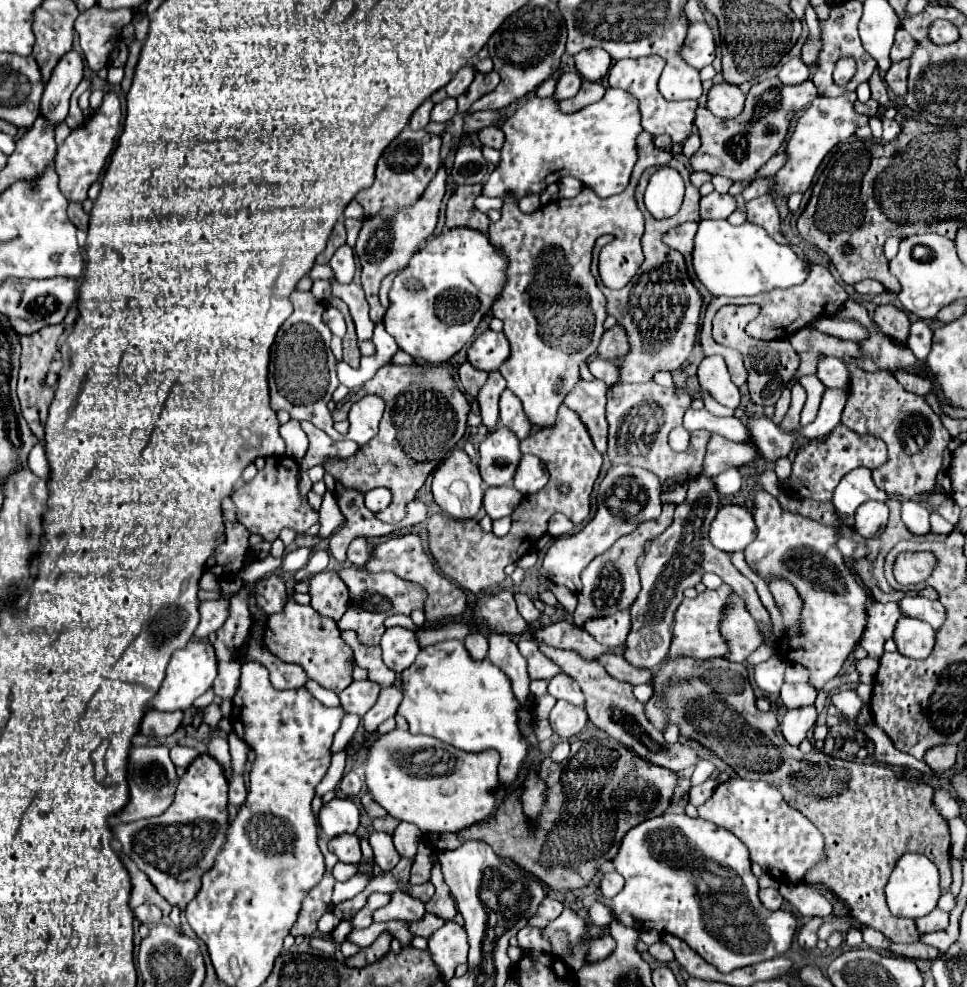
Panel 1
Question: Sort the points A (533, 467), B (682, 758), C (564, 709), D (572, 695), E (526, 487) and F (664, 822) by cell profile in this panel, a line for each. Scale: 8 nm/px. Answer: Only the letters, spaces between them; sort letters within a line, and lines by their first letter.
A E
B
C
D
F

